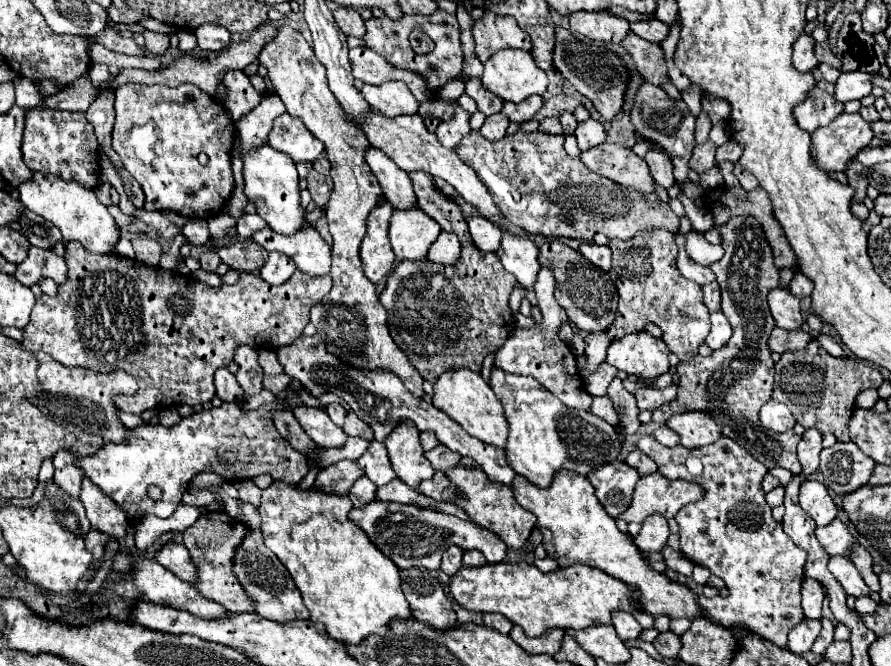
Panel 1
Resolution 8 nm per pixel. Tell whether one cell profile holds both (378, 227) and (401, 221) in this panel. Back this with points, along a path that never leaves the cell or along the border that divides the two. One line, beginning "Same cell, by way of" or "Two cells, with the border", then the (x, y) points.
Two cells, with the border (394, 210), (392, 217), (390, 218), (389, 239), (390, 244), (392, 245), (392, 250), (394, 251), (394, 254), (396, 255), (398, 262)

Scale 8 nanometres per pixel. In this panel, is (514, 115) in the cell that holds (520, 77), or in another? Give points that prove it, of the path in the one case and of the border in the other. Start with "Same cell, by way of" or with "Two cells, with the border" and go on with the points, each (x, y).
Two cells, with the border (504, 101), (518, 103), (522, 100), (527, 100), (530, 96), (542, 95)

